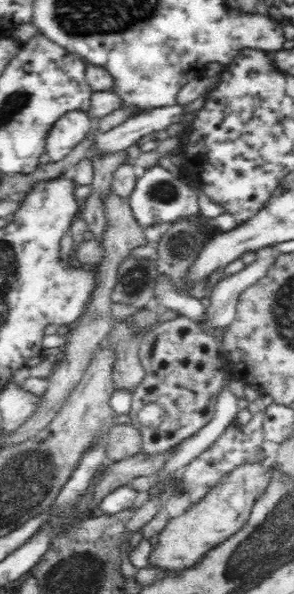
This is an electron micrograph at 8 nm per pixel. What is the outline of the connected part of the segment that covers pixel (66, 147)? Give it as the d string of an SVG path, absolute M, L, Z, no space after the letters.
M72 111L60 117L47 135L45 150L49 161L64 159L91 130L90 122L87 113L82 111Z

